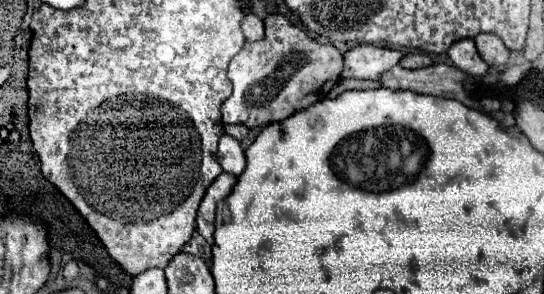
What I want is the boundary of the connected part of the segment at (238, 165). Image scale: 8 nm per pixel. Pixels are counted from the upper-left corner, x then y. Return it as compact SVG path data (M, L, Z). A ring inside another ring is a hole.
M222 134L220 144L218 144L218 162L222 166L224 172L232 174L232 176L240 176L246 168L246 160L244 160L244 150L240 146L238 140L234 140L228 134Z

